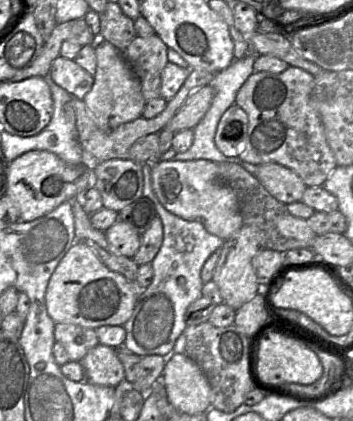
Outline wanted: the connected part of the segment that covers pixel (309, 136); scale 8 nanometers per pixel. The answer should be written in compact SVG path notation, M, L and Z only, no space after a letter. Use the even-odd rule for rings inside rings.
M295 66L281 73L252 73L235 100L248 115L248 136L238 157L256 166L277 163L296 173L307 187L322 187L337 166L321 117L312 106L313 88L314 76Z

